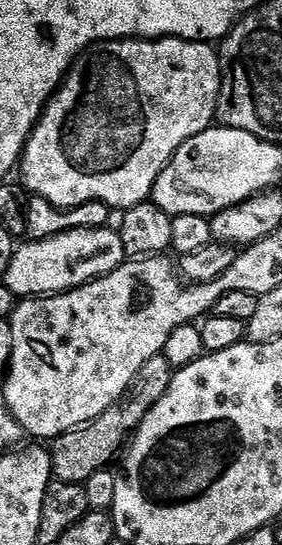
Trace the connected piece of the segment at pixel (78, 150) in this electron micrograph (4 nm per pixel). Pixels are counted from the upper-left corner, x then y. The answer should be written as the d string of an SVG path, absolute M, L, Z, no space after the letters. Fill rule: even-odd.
M124 38L118 42L97 42L87 47L63 76L63 83L55 91L53 97L47 101L47 107L43 109L43 115L39 117L39 123L35 131L29 136L29 140L23 149L23 157L20 158L17 167L18 173L23 173L21 185L28 195L44 198L62 210L77 208L81 204L100 202L111 207L112 211L122 212L133 208L137 204L148 201L151 198L153 188L157 184L157 176L161 176L163 169L169 164L171 157L185 144L185 140L193 140L201 132L211 129L216 121L215 109L219 103L219 89L223 79L223 68L219 64L219 55L216 47L210 42L186 42L183 38Z

